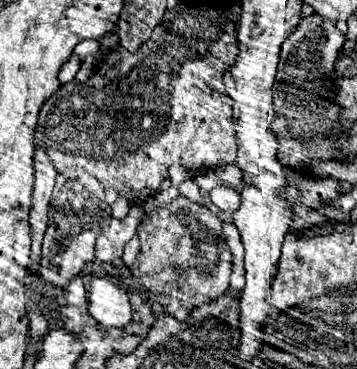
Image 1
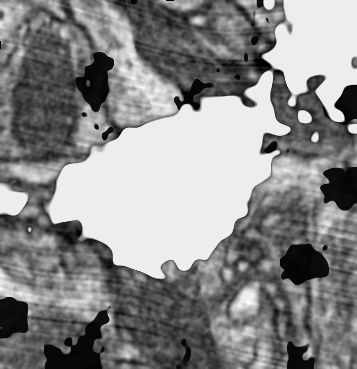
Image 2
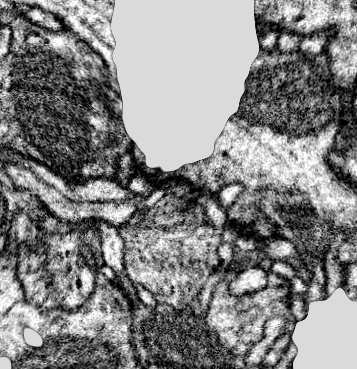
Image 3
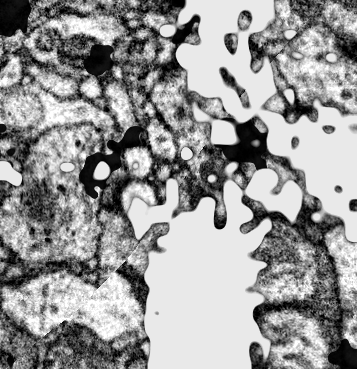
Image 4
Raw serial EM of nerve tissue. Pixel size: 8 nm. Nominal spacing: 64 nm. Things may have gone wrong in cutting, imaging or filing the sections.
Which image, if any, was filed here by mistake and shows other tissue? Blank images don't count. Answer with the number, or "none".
4

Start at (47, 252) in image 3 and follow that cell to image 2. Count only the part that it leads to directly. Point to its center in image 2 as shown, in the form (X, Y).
(46, 268)

